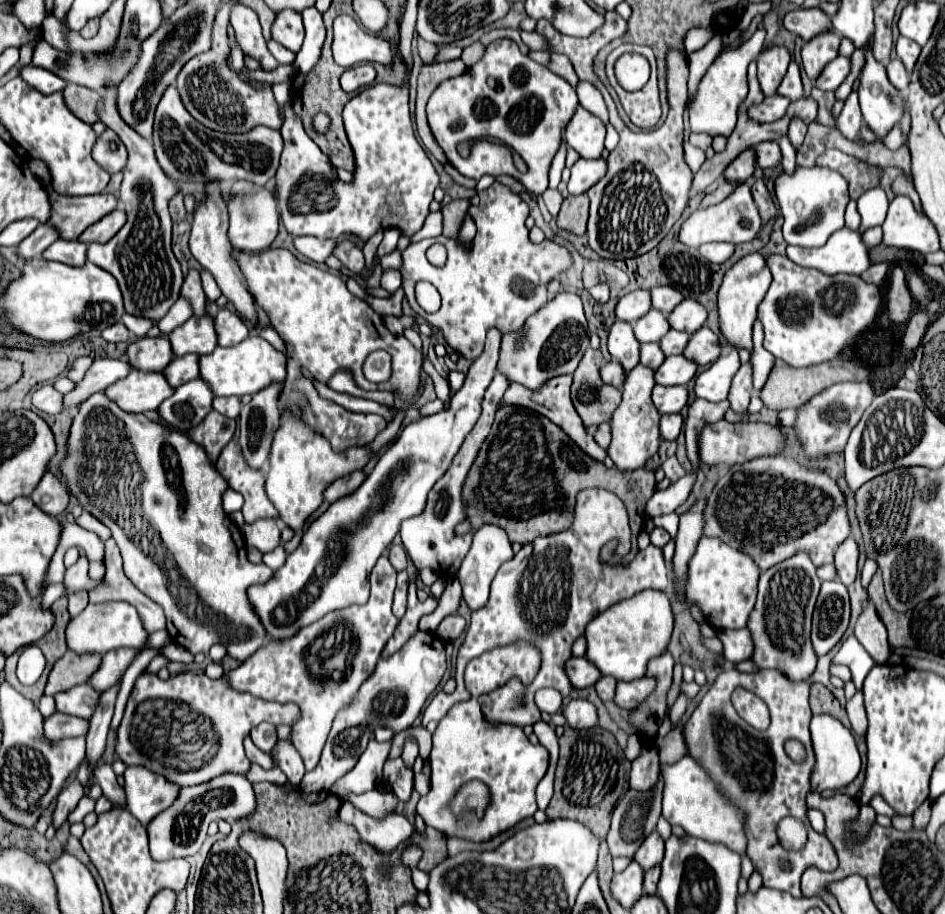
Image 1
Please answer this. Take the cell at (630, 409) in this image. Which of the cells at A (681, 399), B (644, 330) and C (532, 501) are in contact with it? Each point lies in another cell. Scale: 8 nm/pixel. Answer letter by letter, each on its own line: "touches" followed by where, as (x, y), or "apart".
A: touches (653, 402)
B: apart
C: touches (631, 469)

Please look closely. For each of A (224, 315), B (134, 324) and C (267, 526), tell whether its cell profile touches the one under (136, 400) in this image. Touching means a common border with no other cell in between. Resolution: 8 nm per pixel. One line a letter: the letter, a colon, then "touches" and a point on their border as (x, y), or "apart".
A: apart
B: apart
C: apart

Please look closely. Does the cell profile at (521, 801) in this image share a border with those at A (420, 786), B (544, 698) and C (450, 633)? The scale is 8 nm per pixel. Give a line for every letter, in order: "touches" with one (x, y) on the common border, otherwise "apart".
A: touches (430, 785)
B: apart
C: apart

